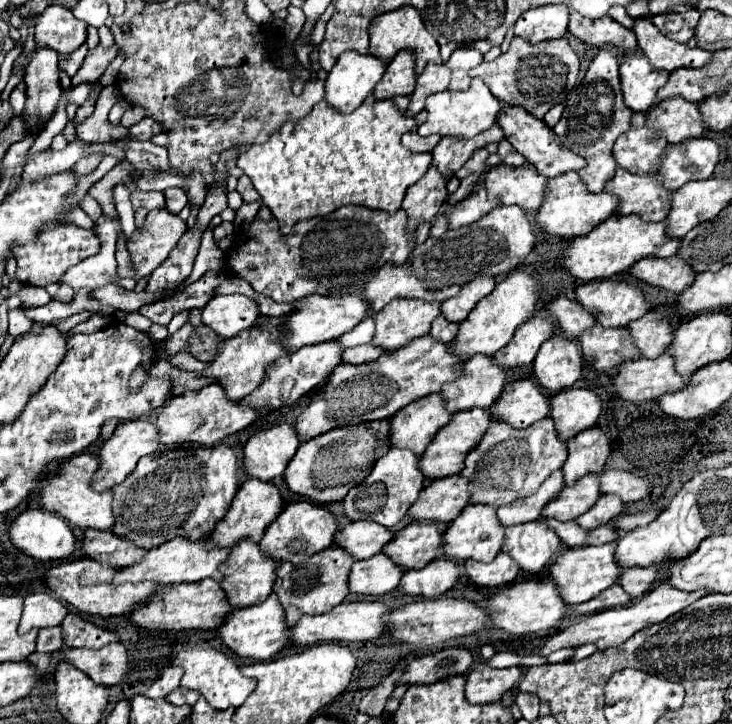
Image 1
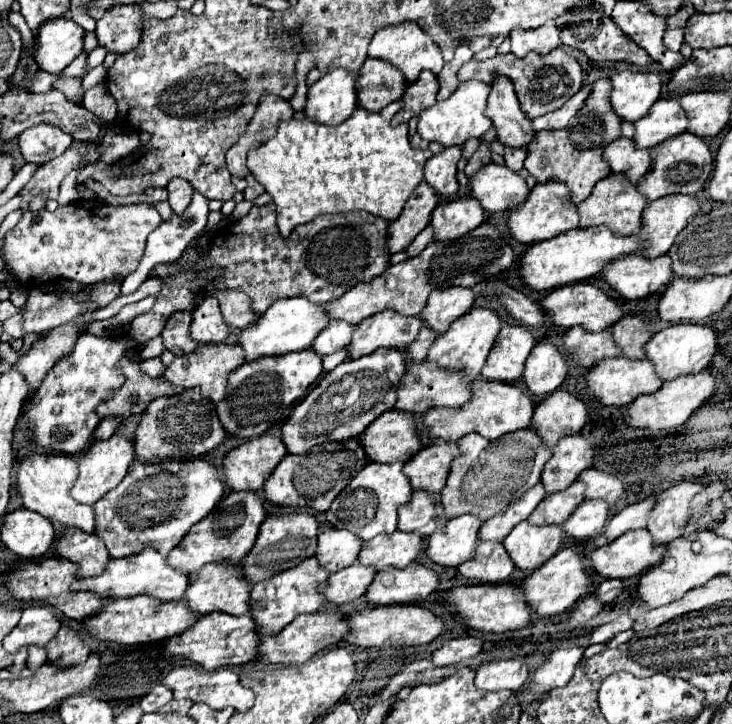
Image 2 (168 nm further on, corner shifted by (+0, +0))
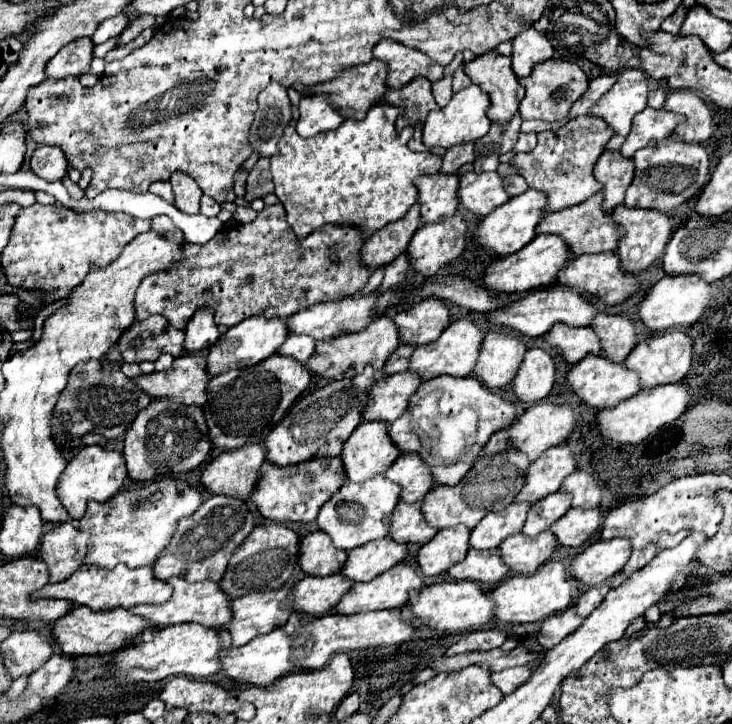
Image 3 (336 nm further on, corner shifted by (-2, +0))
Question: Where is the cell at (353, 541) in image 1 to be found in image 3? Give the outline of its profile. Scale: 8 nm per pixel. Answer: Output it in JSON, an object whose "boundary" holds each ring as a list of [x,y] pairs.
{"boundary":[[[315,531],[301,539],[299,565],[307,575],[325,577],[339,573],[345,561],[347,561],[347,553],[343,553],[343,549],[335,549],[327,533]]]}

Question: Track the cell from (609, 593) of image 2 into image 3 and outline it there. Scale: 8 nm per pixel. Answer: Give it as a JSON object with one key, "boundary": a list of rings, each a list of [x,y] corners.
{"boundary":[[[591,587],[589,591],[585,591],[585,593],[579,597],[579,601],[577,601],[577,613],[579,613],[581,617],[587,617],[591,611],[595,611],[595,609],[601,605],[603,597],[605,597],[603,591],[599,591],[597,587]]]}

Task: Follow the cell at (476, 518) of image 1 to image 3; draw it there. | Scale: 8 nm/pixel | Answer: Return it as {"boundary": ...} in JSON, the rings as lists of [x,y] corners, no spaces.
{"boundary":[[[465,525],[449,527],[443,531],[437,531],[437,535],[427,541],[419,553],[417,563],[425,575],[439,575],[451,569],[451,565],[457,565],[463,561],[463,557],[469,551],[469,533]]]}

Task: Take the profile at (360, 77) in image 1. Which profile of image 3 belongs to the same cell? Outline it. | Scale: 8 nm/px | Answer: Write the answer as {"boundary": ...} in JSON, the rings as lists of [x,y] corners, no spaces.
{"boundary":[[[315,93],[311,97],[305,95],[299,103],[299,113],[297,133],[301,137],[313,137],[317,133],[333,131],[345,121],[339,109],[323,93]]]}

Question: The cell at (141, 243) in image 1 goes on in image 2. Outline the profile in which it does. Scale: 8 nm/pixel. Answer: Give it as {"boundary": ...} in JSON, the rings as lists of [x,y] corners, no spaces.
{"boundary":[[[69,203],[53,213],[47,209],[27,211],[19,223],[5,235],[5,263],[9,273],[21,285],[41,285],[63,277],[81,285],[91,285],[109,277],[127,277],[137,269],[145,249],[147,235],[163,219],[147,205],[105,205],[105,203]]]}

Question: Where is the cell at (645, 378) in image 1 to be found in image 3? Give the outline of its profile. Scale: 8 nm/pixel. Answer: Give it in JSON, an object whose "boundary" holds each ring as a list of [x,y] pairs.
{"boundary":[[[587,355],[583,361],[579,361],[569,373],[567,373],[567,381],[571,383],[571,389],[589,405],[603,409],[603,407],[615,407],[621,401],[633,397],[635,393],[639,393],[641,385],[639,385],[639,375],[635,371],[629,371],[625,365],[613,363],[603,355]]]}

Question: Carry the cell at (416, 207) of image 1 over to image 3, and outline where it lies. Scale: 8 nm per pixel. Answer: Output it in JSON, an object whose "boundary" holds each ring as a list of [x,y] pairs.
{"boundary":[[[415,203],[405,213],[405,217],[401,217],[395,223],[385,225],[383,229],[379,229],[367,237],[363,251],[361,251],[361,261],[373,269],[381,267],[381,265],[389,265],[395,257],[399,257],[401,253],[407,251],[411,237],[415,235],[415,231],[421,225],[423,225],[421,209]]]}

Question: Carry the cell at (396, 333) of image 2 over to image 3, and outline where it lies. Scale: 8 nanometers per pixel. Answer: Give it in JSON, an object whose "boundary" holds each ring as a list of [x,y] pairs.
{"boundary":[[[379,317],[375,323],[371,323],[367,329],[357,331],[357,333],[341,333],[337,337],[327,337],[327,341],[317,343],[317,353],[307,361],[307,369],[311,373],[325,377],[325,379],[343,379],[343,377],[353,377],[365,369],[365,365],[371,365],[375,369],[381,369],[389,355],[399,347],[399,329],[393,323],[391,317]]]}

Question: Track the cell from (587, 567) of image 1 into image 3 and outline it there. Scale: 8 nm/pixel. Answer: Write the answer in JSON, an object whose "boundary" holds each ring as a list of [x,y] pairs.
{"boundary":[[[549,561],[541,565],[533,575],[515,575],[505,579],[493,589],[495,621],[505,623],[535,623],[543,621],[553,613],[565,611],[571,603],[573,581],[567,577],[567,569],[561,561]]]}

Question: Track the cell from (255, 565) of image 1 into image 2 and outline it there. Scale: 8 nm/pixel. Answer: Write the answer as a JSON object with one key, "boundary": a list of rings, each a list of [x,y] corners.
{"boundary":[[[209,563],[203,565],[199,571],[193,571],[187,575],[189,577],[189,587],[183,595],[183,601],[187,601],[189,609],[193,613],[205,615],[213,611],[223,611],[229,615],[247,615],[249,613],[249,593],[251,593],[251,583],[245,579],[241,565],[227,565],[227,563]]]}

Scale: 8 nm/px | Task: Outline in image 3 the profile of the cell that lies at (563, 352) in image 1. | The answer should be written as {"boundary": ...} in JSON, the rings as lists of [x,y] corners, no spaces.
{"boundary":[[[527,349],[517,377],[509,385],[523,403],[545,399],[555,385],[555,361],[545,349]]]}

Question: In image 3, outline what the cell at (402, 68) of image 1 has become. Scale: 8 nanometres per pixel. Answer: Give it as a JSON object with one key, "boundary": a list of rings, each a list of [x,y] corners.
{"boundary":[[[371,59],[369,63],[365,65],[357,65],[357,67],[351,67],[347,71],[343,71],[343,75],[323,83],[323,85],[313,85],[313,87],[303,87],[301,83],[295,83],[293,85],[297,91],[301,93],[327,93],[331,103],[335,107],[339,107],[339,113],[347,119],[363,119],[367,115],[367,111],[379,103],[379,99],[385,95],[385,91],[389,89],[387,87],[387,65],[379,59]]]}

